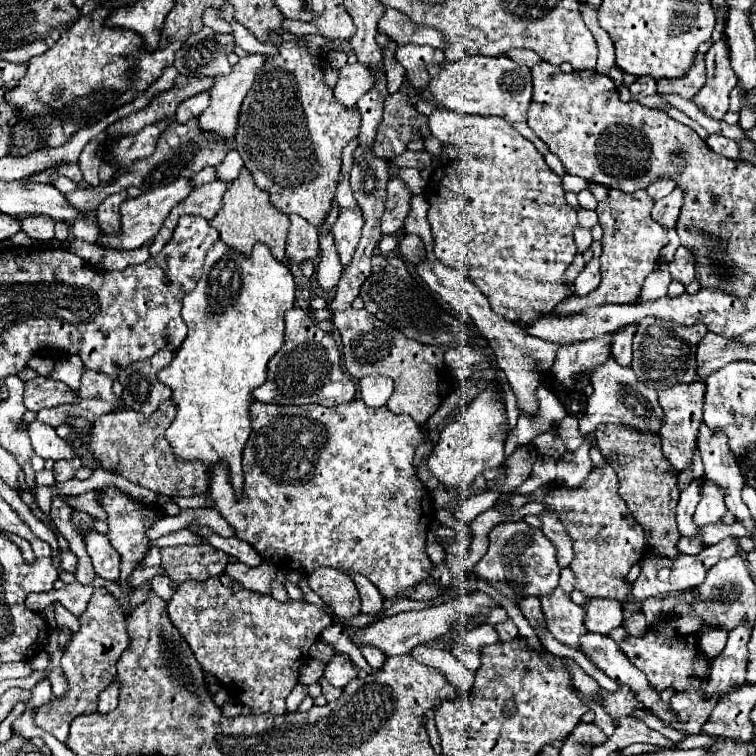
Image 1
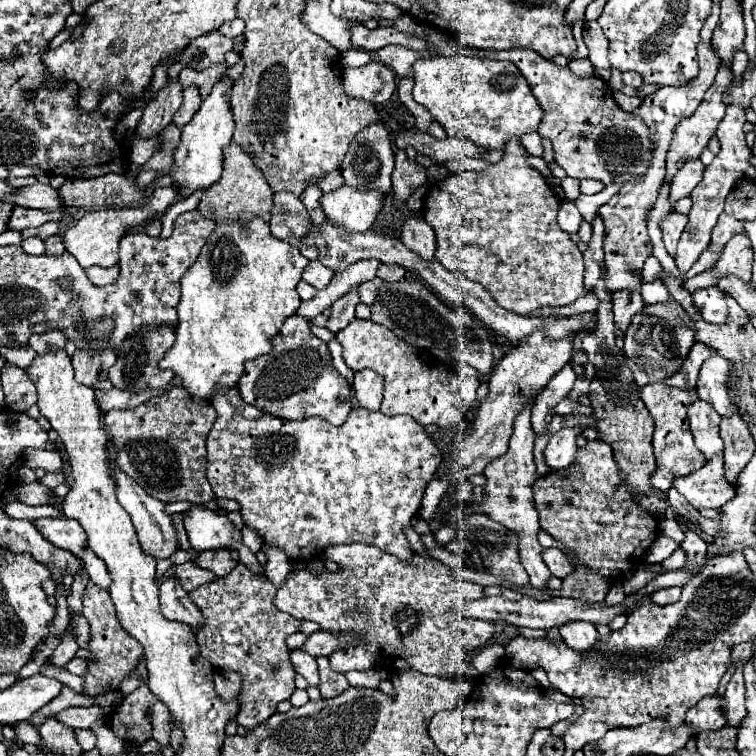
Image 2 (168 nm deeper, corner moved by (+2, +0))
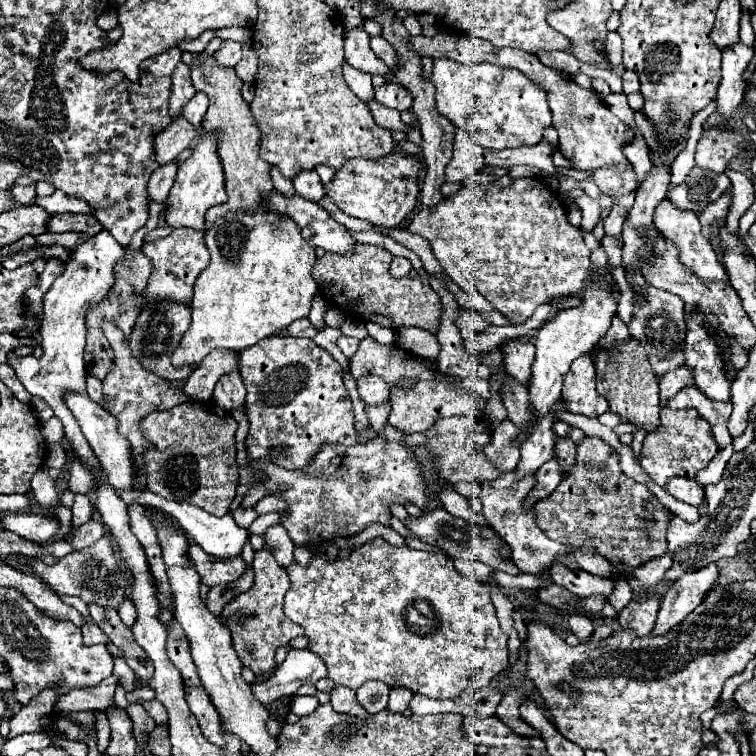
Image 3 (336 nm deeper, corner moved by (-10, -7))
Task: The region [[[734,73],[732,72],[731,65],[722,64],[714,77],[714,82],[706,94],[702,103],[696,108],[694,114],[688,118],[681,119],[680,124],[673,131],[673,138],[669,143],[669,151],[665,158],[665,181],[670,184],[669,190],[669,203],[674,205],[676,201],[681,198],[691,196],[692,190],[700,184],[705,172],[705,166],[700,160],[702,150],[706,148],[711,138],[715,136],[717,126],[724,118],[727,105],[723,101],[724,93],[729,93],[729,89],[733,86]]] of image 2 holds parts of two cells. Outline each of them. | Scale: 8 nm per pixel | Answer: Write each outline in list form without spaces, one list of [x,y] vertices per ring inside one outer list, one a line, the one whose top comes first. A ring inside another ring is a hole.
[[[722,64],[714,77],[712,86],[706,90],[704,99],[696,108],[694,114],[688,118],[681,119],[680,124],[676,127],[676,131],[673,131],[673,138],[671,143],[669,143],[669,151],[665,158],[666,184],[670,184],[672,178],[675,178],[675,174],[679,173],[679,169],[684,165],[684,161],[700,157],[702,150],[709,145],[711,138],[715,136],[717,126],[720,125],[720,121],[724,118],[727,108],[723,101],[723,96],[724,93],[729,93],[729,89],[733,86],[733,81],[734,73],[731,65]]]
[[[692,158],[684,161],[684,165],[679,169],[679,173],[672,178],[669,190],[669,203],[674,205],[681,198],[691,196],[692,190],[700,184],[705,172],[705,166],[700,158]]]

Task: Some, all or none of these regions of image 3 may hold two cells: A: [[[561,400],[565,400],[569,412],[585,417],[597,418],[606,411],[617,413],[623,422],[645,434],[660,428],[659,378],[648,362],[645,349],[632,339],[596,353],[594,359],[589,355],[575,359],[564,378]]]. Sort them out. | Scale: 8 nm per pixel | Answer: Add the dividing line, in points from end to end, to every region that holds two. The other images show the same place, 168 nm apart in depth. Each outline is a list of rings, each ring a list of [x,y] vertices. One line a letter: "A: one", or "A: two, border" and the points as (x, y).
A: two, border (593, 359), (595, 389), (604, 398), (609, 410)

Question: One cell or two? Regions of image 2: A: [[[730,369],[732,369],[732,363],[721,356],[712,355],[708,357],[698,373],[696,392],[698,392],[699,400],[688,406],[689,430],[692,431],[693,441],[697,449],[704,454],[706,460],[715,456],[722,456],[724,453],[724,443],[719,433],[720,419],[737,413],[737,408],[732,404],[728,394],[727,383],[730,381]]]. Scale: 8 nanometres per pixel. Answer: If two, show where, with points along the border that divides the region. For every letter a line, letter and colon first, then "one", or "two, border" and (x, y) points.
A: two, border (699, 399), (707, 401), (720, 417)

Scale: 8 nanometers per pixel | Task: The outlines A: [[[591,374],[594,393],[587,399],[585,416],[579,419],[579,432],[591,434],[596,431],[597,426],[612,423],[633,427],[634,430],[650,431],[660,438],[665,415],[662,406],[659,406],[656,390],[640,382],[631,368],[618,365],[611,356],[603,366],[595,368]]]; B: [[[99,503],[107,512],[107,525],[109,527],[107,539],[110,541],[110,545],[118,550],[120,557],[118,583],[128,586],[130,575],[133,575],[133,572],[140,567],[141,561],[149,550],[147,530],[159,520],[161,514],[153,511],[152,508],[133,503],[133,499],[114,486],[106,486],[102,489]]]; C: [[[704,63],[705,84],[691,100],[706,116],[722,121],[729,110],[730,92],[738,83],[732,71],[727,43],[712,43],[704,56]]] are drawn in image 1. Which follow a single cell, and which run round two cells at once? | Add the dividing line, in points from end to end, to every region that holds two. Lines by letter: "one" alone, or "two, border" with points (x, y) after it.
A: one
B: one
C: one

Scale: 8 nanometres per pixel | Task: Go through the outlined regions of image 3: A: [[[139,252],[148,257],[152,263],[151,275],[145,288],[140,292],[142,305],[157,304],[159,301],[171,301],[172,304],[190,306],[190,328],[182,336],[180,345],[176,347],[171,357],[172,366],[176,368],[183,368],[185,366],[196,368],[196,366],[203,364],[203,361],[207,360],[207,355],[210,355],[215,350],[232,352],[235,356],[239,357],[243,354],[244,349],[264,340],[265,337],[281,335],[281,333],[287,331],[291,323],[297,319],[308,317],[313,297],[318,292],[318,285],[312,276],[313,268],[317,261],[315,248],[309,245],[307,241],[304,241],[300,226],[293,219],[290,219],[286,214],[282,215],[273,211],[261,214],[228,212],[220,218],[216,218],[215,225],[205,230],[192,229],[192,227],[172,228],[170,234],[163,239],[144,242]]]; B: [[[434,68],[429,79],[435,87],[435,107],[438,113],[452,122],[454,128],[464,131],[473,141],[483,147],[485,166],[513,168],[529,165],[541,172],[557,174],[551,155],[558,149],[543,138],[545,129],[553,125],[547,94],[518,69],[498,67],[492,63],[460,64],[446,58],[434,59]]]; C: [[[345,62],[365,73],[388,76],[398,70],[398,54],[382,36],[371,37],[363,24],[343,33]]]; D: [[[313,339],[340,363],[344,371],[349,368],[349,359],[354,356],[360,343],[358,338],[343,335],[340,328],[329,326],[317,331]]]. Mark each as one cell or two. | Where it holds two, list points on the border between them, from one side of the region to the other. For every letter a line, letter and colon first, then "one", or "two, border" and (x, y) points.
A: two, border (205, 230), (203, 241), (209, 253), (209, 260), (193, 282), (189, 304)
B: two, border (542, 137), (538, 143), (531, 145), (497, 150), (487, 147), (483, 148)
C: two, border (371, 37), (369, 41), (371, 50), (391, 71)
D: two, border (342, 334), (336, 340), (336, 344), (348, 359)

